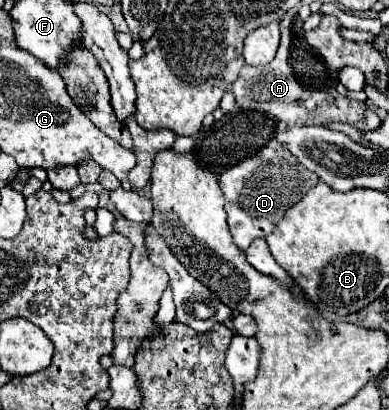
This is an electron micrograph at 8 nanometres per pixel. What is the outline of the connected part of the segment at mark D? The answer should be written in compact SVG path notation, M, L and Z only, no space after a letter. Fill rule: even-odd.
M272 140L256 156L228 168L220 176L220 188L226 196L224 208L228 212L228 226L238 248L246 250L252 240L268 236L284 218L286 208L294 206L300 196L316 184L316 174L308 172L278 140Z

